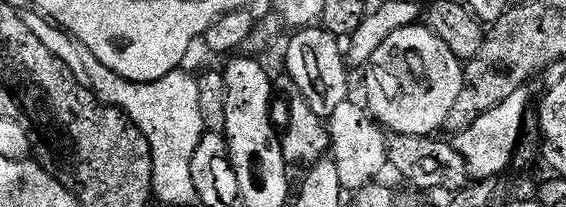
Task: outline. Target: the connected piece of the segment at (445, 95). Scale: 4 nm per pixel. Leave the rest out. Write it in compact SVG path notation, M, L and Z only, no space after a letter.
M424 24L408 25L383 39L379 51L371 55L365 73L368 112L376 124L389 133L428 137L444 126L459 91L463 91L465 71L451 47Z

